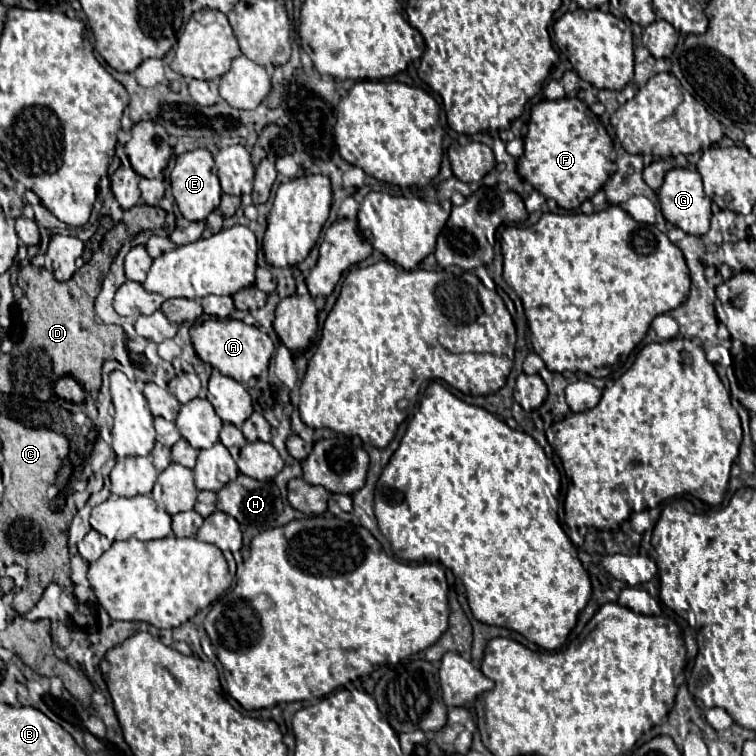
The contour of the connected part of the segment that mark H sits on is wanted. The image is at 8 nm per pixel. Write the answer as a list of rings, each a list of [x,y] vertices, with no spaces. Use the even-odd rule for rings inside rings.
[[[238,475],[236,481],[224,485],[218,491],[216,507],[232,515],[242,527],[272,527],[282,513],[284,503],[280,489],[274,481],[258,481],[246,475]]]

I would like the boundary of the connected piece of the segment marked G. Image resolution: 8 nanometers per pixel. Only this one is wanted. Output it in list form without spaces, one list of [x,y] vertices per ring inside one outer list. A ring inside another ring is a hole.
[[[682,167],[670,169],[664,177],[662,187],[658,189],[658,201],[660,201],[664,219],[670,221],[672,225],[680,227],[688,235],[704,235],[709,230],[712,201],[706,197],[706,193],[702,189],[702,177],[698,171],[690,171],[690,169],[682,169]]]

